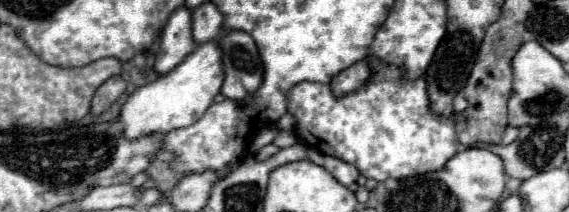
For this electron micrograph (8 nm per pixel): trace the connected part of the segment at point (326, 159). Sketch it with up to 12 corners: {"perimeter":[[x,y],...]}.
{"perimeter":[[308,148],[308,160],[326,168],[340,184],[360,176],[356,166]]}

